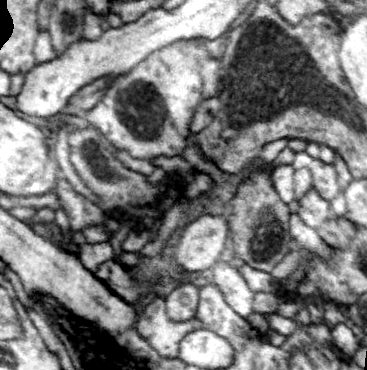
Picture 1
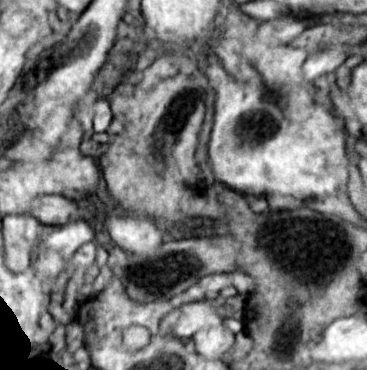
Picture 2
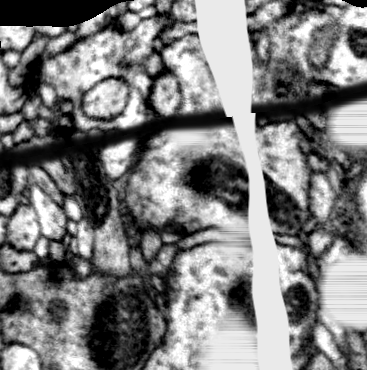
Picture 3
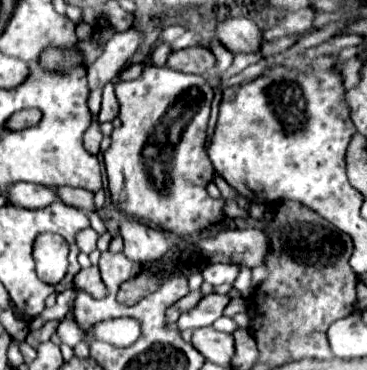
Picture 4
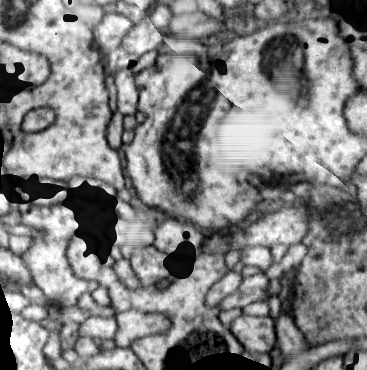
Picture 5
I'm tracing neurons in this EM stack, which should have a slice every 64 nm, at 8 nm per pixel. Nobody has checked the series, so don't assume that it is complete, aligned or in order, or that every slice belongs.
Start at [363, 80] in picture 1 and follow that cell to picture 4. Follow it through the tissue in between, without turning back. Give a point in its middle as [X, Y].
[349, 338]

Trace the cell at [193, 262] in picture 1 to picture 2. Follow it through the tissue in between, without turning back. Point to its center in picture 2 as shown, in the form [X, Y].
[135, 233]

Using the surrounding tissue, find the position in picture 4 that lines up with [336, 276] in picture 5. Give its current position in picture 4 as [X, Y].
[302, 299]

